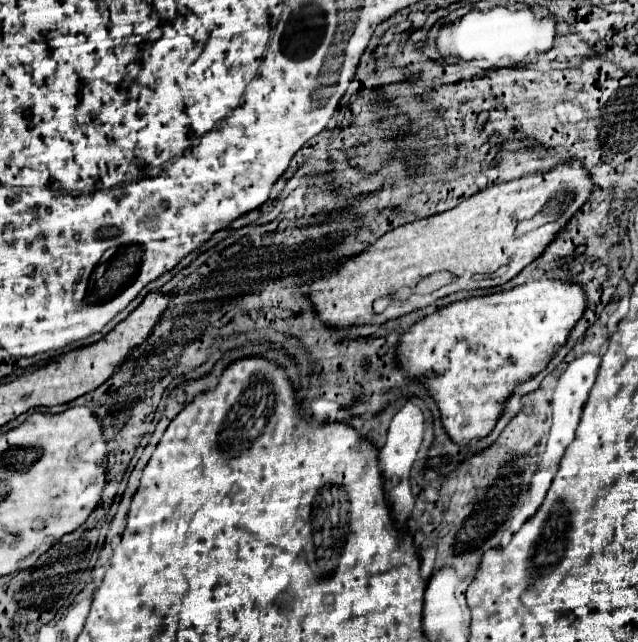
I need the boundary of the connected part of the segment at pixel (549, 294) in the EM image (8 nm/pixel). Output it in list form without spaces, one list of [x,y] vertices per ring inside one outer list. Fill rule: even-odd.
[[[533,280],[513,290],[453,302],[417,320],[399,338],[395,358],[403,372],[411,380],[421,382],[429,396],[437,402],[441,422],[449,438],[459,446],[467,446],[469,442],[491,434],[499,416],[503,414],[503,404],[511,398],[513,390],[545,370],[557,350],[565,346],[585,308],[587,296],[581,284],[573,284],[569,280]]]

